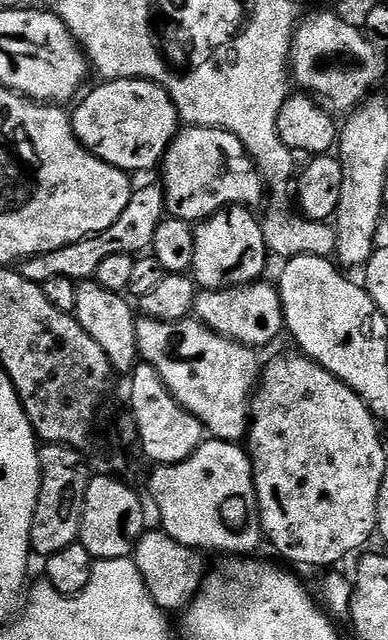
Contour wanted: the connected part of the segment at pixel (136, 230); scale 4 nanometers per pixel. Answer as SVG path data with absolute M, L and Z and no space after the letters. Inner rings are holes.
M161 185L142 186L131 193L128 208L124 208L120 220L112 224L112 228L104 228L104 232L93 234L91 238L80 240L76 244L68 244L64 248L56 248L56 252L44 252L40 256L32 256L21 263L20 272L24 280L39 284L53 280L56 276L68 276L73 282L84 282L93 279L96 268L108 256L142 256L153 247L156 228L160 228L162 219L167 217L166 196Z

